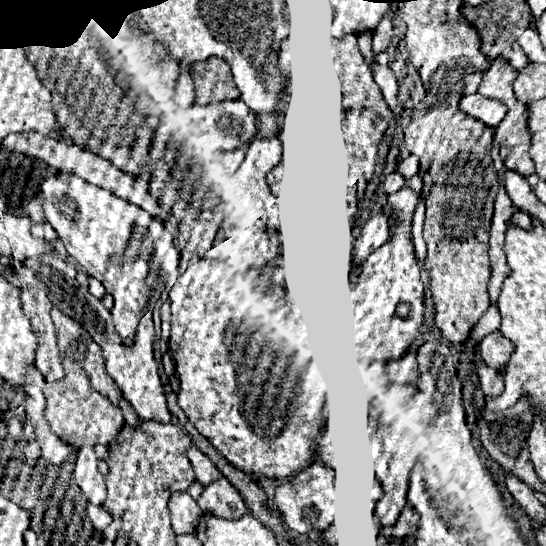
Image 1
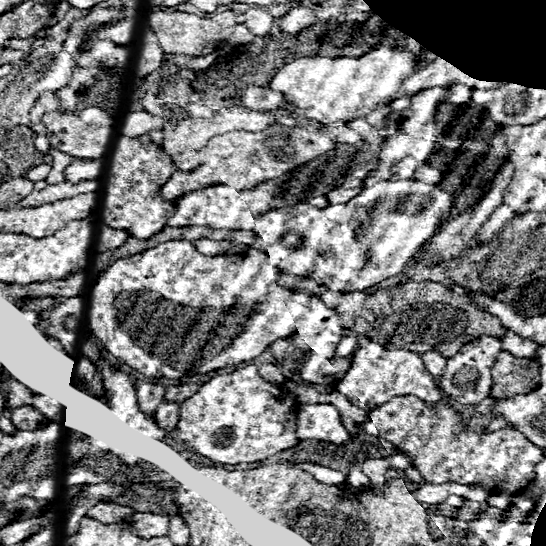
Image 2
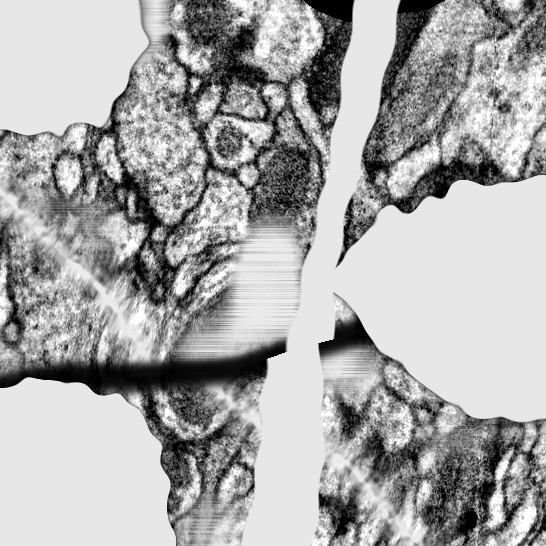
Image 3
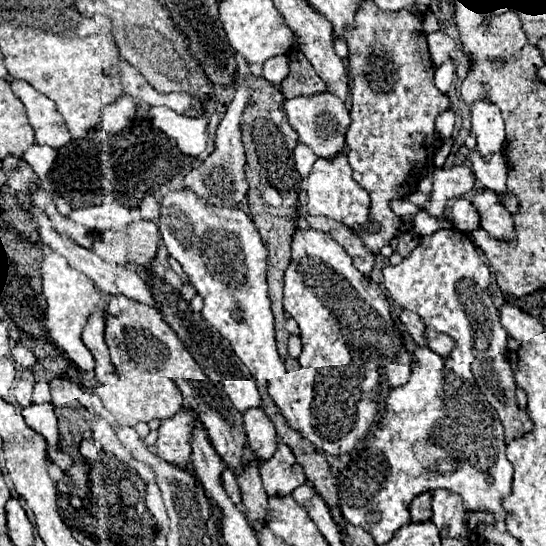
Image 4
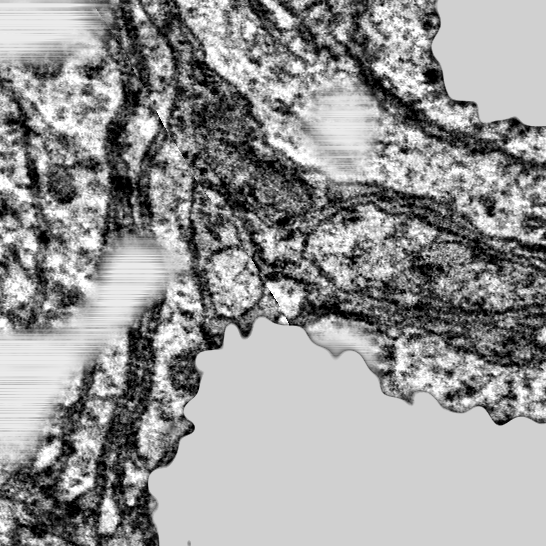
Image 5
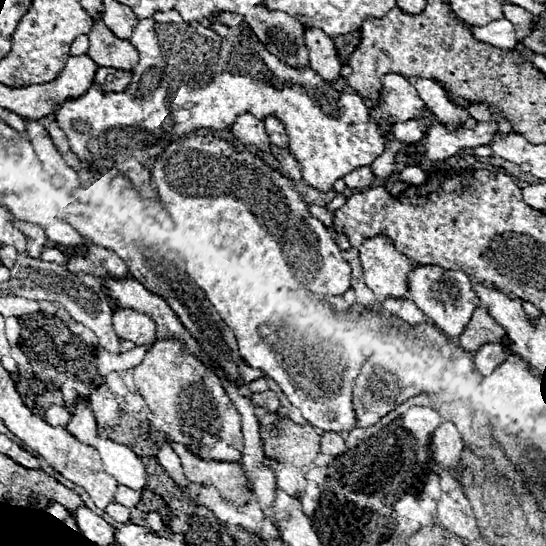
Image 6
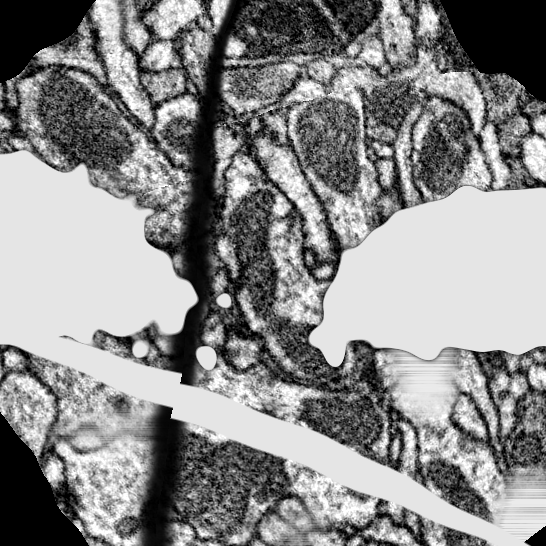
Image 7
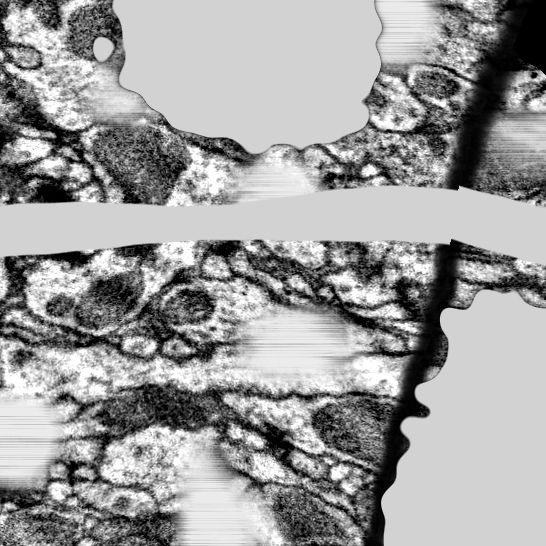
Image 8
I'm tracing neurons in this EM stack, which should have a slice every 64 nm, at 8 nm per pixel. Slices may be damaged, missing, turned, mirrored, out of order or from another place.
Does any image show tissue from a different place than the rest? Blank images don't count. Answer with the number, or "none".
5

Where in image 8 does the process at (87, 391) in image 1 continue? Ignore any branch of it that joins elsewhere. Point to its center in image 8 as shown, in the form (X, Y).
(292, 528)

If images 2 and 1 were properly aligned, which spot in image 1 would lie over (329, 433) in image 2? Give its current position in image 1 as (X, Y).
(385, 221)

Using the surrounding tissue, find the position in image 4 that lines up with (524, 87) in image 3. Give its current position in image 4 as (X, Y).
(68, 63)

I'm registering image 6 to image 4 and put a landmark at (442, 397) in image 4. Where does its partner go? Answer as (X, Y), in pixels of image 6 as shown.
(240, 71)

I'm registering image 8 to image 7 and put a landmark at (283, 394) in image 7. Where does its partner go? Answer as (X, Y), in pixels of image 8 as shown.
(166, 262)

